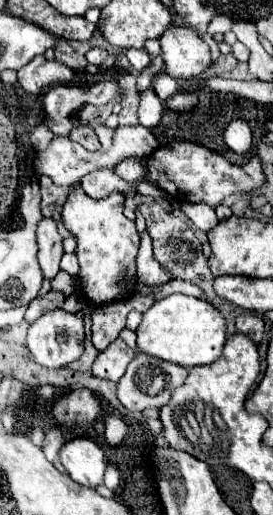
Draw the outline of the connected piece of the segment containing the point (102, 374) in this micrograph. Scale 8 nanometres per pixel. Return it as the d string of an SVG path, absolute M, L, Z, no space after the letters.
M116 339L104 351L98 353L92 365L92 373L100 379L108 379L116 383L126 373L126 367L134 359L134 355L136 355L134 349L130 349L124 341Z

